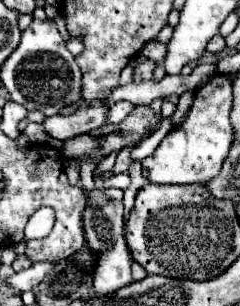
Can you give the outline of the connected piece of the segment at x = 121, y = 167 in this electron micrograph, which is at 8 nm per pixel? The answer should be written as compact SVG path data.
M126 147L124 151L120 151L120 155L118 155L118 159L116 159L116 165L114 165L114 169L112 169L110 173L104 173L104 175L128 173L128 167L130 167L130 163L132 163L132 159L130 159L130 151L132 151L132 147Z

